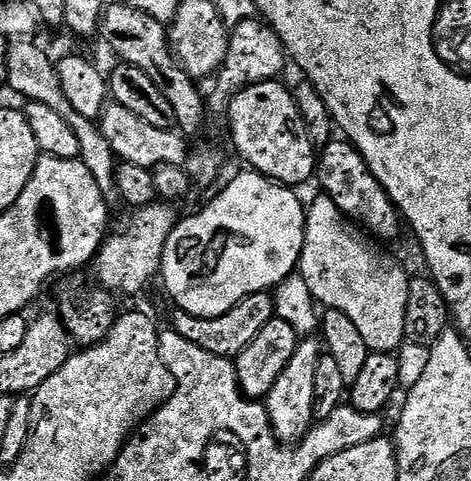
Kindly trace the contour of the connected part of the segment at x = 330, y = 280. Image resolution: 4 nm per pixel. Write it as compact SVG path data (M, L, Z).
M319 194L312 204L306 205L305 211L307 221L305 222L303 253L299 256L297 270L308 283L313 300L324 309L340 308L342 312L349 314L357 330L361 330L361 338L365 338L371 352L394 353L395 347L407 336L405 310L409 302L409 286L412 277L407 276L406 270L389 253L382 252L378 248L380 245L364 229L348 220L346 213L339 209L333 198Z

